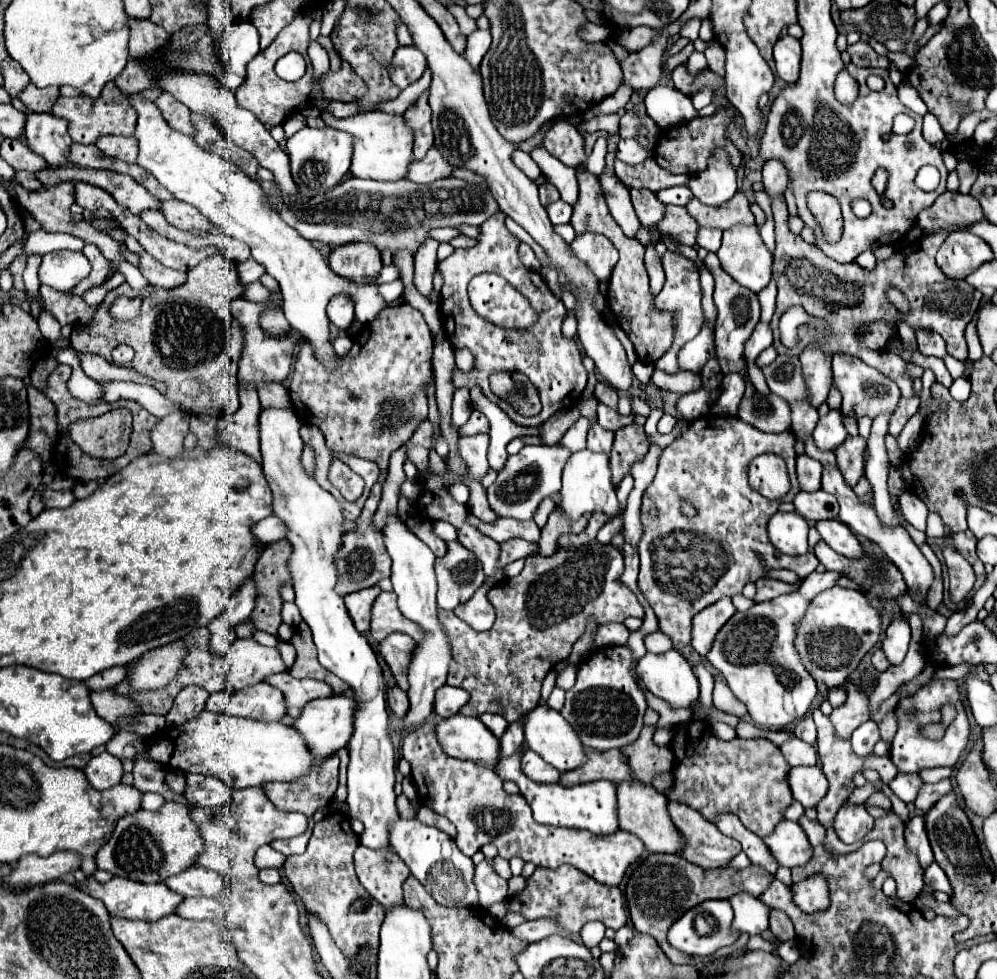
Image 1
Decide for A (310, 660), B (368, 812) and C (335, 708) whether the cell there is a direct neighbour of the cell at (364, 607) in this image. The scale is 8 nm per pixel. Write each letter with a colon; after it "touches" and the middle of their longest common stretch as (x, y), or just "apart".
A: apart
B: touches (351, 617)
C: apart

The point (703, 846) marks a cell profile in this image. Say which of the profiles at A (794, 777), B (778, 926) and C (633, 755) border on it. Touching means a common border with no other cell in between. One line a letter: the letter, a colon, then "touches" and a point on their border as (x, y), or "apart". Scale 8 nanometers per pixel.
A: apart
B: apart
C: apart

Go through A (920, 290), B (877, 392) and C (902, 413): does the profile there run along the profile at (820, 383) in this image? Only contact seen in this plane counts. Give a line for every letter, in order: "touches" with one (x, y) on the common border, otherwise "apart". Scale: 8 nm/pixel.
A: touches (815, 347)
B: touches (830, 368)
C: apart

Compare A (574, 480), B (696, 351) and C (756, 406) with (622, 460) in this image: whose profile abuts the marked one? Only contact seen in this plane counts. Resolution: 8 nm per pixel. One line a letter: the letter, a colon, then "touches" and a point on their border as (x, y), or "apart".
A: touches (610, 470)
B: apart
C: apart

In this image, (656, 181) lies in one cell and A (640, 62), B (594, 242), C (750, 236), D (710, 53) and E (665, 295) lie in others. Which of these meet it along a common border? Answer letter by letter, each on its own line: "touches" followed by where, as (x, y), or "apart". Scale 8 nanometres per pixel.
A: apart
B: apart
C: apart
D: apart
E: apart

